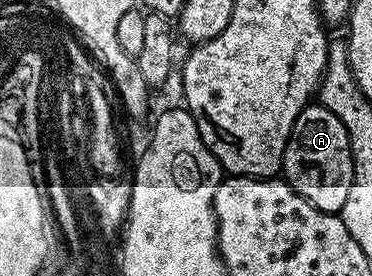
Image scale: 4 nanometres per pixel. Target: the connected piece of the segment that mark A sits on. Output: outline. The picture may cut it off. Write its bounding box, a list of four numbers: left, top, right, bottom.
[282,104,354,214]

